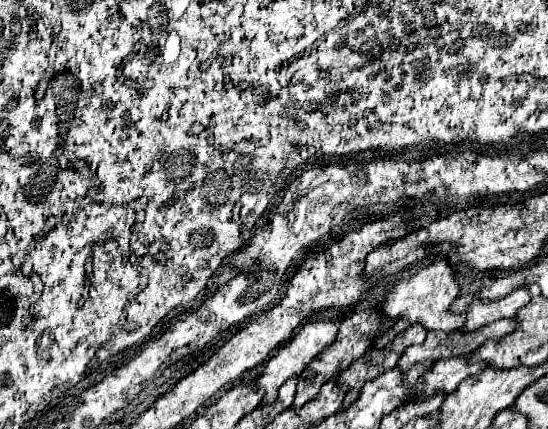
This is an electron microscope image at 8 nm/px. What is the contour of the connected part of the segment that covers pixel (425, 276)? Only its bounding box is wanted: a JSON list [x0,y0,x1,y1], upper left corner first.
[374,261,466,347]

